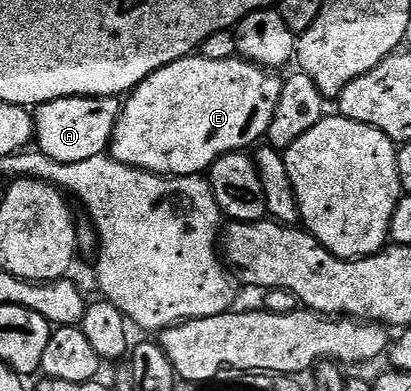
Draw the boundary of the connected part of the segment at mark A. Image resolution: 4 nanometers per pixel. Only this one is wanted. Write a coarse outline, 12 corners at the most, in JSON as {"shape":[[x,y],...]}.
{"shape":[[58,98],[34,107],[49,160],[107,154],[123,102]]}

